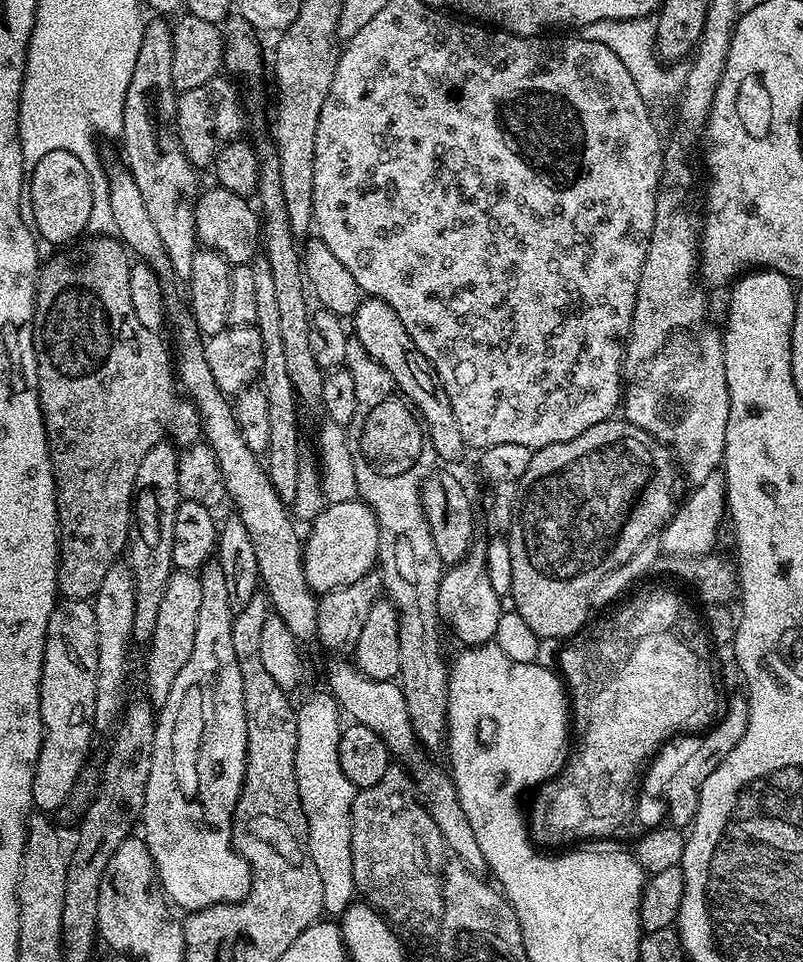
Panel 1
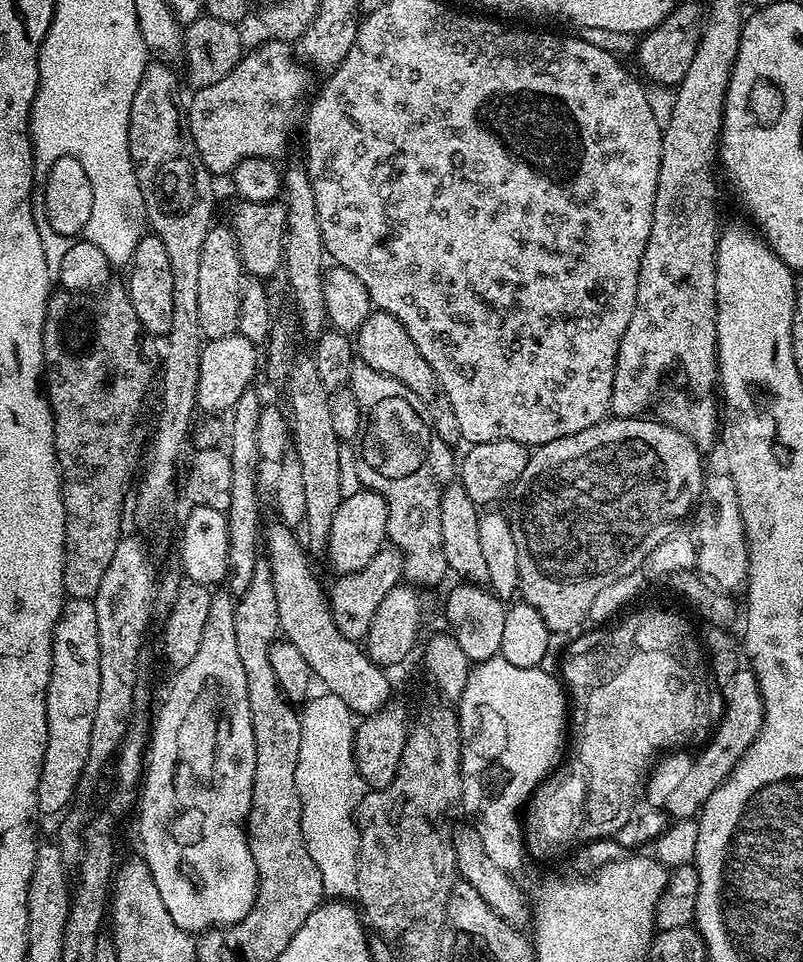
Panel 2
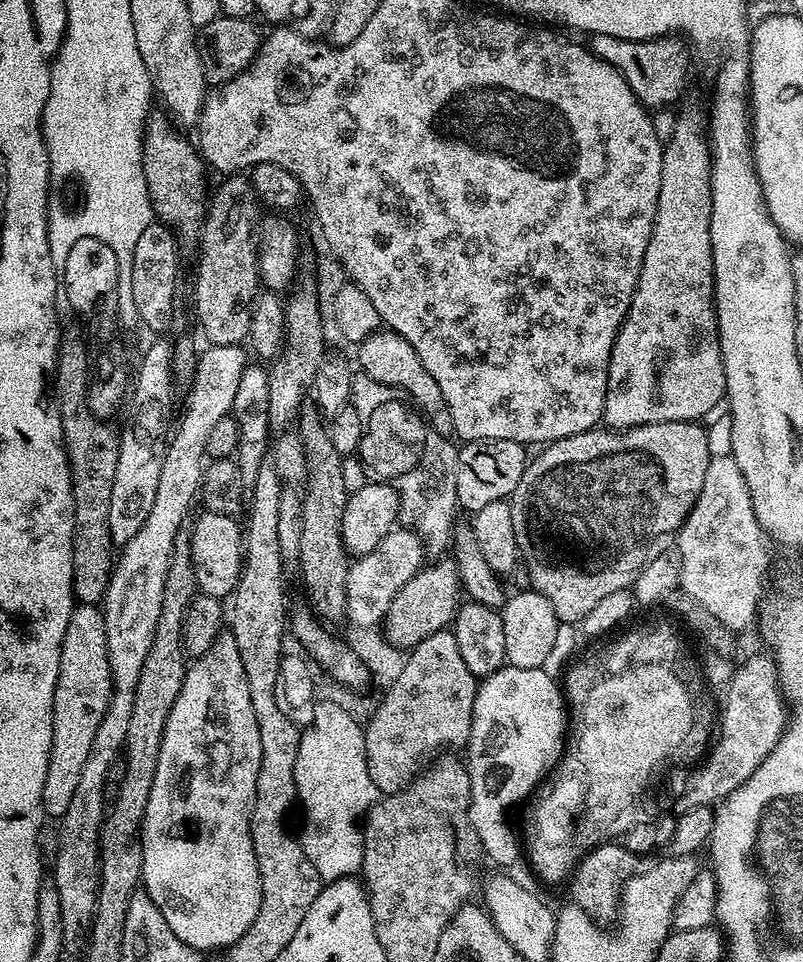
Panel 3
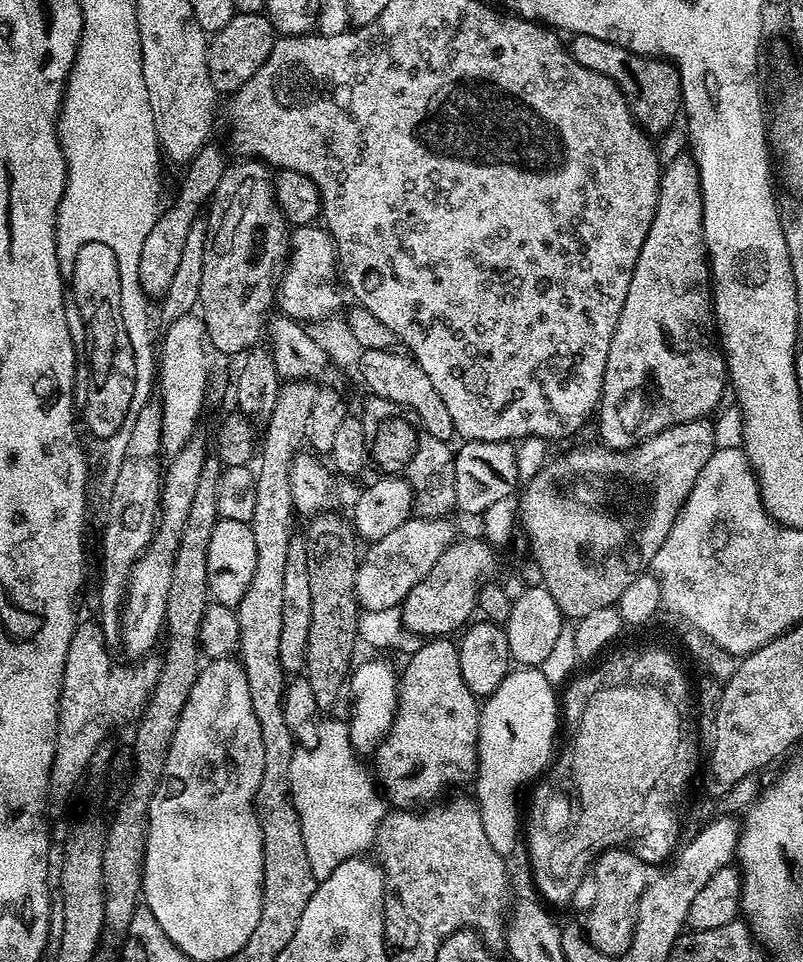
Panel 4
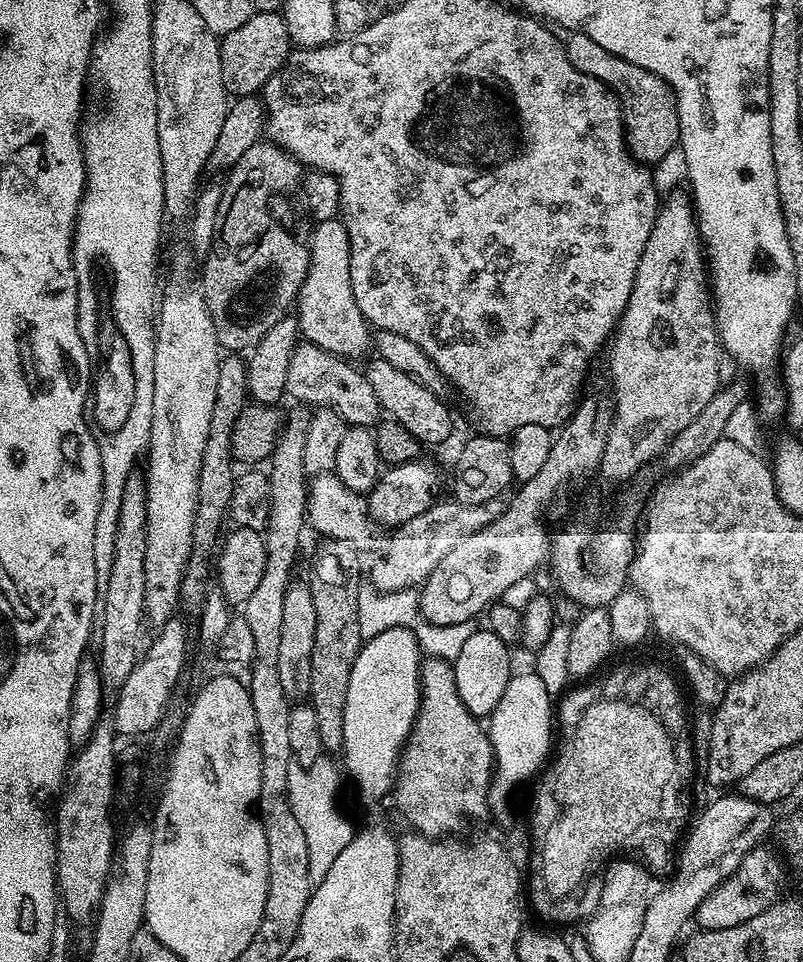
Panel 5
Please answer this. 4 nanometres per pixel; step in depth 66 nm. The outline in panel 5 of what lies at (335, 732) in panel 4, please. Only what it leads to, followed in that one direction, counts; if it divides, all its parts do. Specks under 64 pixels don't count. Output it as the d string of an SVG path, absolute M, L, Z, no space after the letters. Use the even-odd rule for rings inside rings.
M321 758L310 767L304 767L292 761L287 770L287 794L291 812L297 819L306 837L306 848L309 851L310 878L314 884L326 876L338 854L349 845L355 836L355 827L338 808L338 792L340 790L340 774L337 768Z

